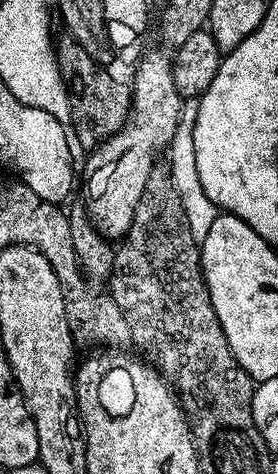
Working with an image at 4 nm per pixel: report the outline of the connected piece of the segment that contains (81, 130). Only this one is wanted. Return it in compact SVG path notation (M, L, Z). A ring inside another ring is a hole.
M68 34L57 37L54 57L58 60L58 69L66 91L70 93L68 124L72 129L73 139L77 143L79 140L86 150L93 150L108 137L115 136L126 125L126 119L130 116L131 85L121 84L112 73L105 72L102 69L105 67L99 61L93 60Z

